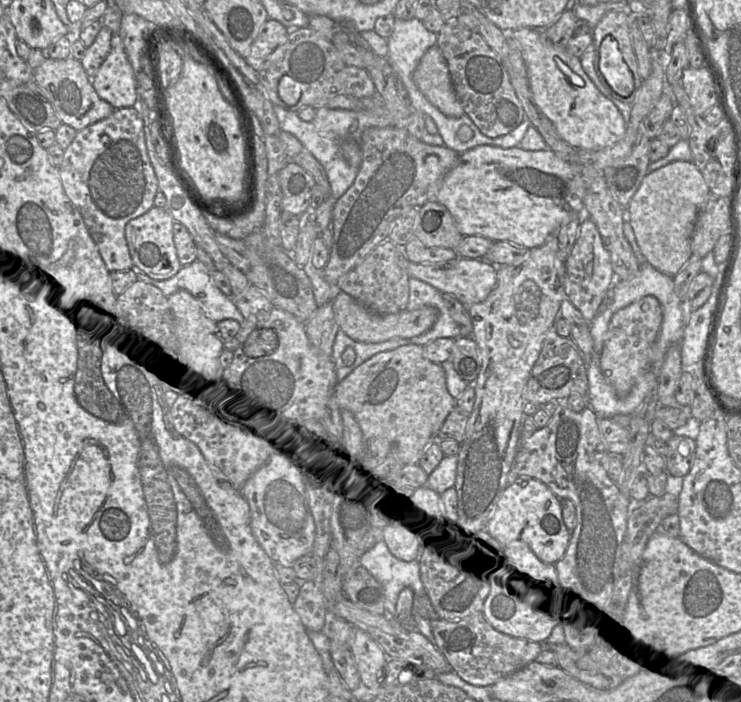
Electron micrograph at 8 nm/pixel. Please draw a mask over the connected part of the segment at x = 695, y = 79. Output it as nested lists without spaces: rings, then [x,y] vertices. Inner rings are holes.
[[[687,67],[681,81],[693,110],[704,117],[716,102],[715,86],[710,73],[702,67]]]

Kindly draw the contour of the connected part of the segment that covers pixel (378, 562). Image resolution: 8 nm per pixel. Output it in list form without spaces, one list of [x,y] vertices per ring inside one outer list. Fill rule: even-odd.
[[[382,540],[367,550],[359,563],[382,585],[385,593],[386,614],[395,617],[395,608],[400,592],[409,587],[414,595],[422,597],[420,559],[405,562],[394,557]]]

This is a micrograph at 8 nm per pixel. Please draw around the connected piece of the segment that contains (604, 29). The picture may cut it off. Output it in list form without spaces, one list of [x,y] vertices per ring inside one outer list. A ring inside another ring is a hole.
[[[617,11],[608,12],[599,21],[596,27],[592,30],[592,38],[594,43],[594,49],[597,48],[594,51],[593,65],[599,80],[607,90],[611,91],[613,97],[625,103],[631,104],[639,88],[641,87],[642,79],[639,76],[638,61],[632,46],[632,40],[631,40],[630,30],[628,25],[628,17],[629,17],[629,12],[617,12]],[[606,36],[612,36],[617,41],[619,50],[622,53],[622,57],[632,72],[634,78],[634,89],[629,96],[622,97],[617,93],[615,93],[607,85],[604,77],[600,72],[599,49],[602,40]]]

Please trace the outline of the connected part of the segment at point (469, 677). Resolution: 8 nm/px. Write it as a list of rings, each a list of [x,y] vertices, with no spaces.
[[[482,612],[460,620],[433,620],[433,642],[463,680],[475,686],[492,686],[535,661],[544,643],[513,637],[494,629]]]

